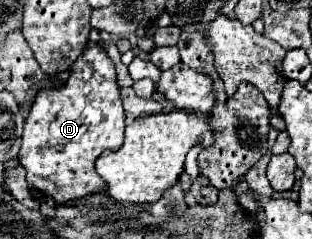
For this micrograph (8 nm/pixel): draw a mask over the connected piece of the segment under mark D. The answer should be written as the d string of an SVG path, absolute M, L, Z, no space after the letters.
M88 42L80 58L70 66L70 78L60 88L40 90L32 102L28 118L24 122L22 146L18 152L20 164L26 170L26 180L32 188L42 190L52 196L56 204L68 204L76 198L88 196L104 188L104 180L94 172L94 162L102 154L102 150L118 150L124 140L124 108L120 100L120 90L116 84L114 64L108 58L106 50L100 42Z

